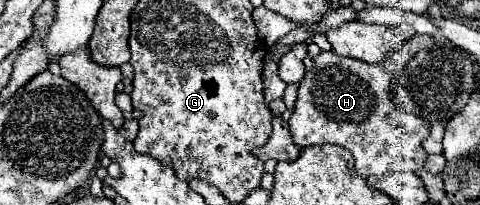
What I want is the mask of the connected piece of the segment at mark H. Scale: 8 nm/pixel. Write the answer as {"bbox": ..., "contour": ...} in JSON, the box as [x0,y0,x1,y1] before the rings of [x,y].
{"bbox":[288,34,434,176],"contour":[[[416,34],[408,42],[402,44],[400,50],[396,50],[388,60],[382,64],[366,64],[366,62],[356,62],[354,58],[340,58],[336,52],[320,52],[314,58],[314,68],[306,72],[304,80],[298,86],[298,100],[292,112],[292,118],[288,122],[292,140],[296,146],[306,148],[314,144],[338,144],[344,146],[352,152],[356,160],[356,170],[360,176],[382,176],[386,172],[396,172],[396,170],[412,170],[418,172],[424,168],[426,152],[422,148],[422,140],[428,138],[430,126],[420,120],[418,116],[406,114],[396,106],[390,98],[390,82],[392,76],[398,68],[402,68],[418,50],[422,48],[432,48],[434,40],[430,36]]]}

